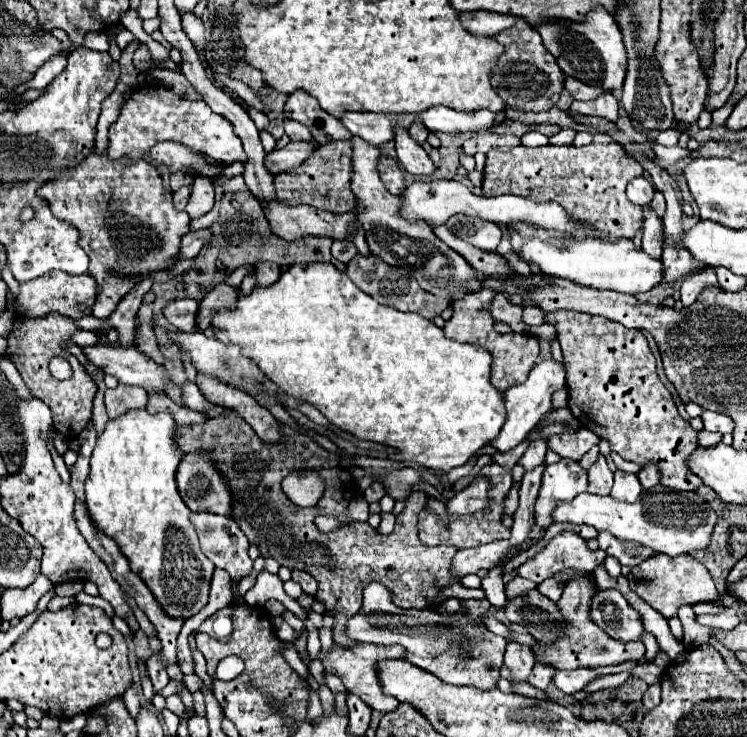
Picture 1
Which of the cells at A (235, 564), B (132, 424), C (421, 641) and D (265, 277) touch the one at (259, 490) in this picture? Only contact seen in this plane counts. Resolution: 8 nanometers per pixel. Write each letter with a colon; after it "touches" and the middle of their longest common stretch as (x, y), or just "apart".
A: touches (241, 529)
B: touches (177, 442)
C: touches (392, 600)
D: apart

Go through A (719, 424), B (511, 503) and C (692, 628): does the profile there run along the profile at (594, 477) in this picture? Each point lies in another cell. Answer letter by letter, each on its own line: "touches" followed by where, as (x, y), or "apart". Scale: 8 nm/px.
A: apart
B: apart
C: apart

